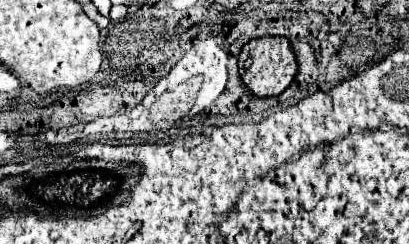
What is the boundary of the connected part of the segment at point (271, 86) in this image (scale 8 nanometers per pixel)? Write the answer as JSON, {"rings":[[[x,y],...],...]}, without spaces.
{"rings":[[[263,36],[247,42],[239,54],[239,74],[243,82],[255,96],[277,96],[281,94],[299,72],[299,64],[295,52],[291,50],[291,42],[285,36]]]}

